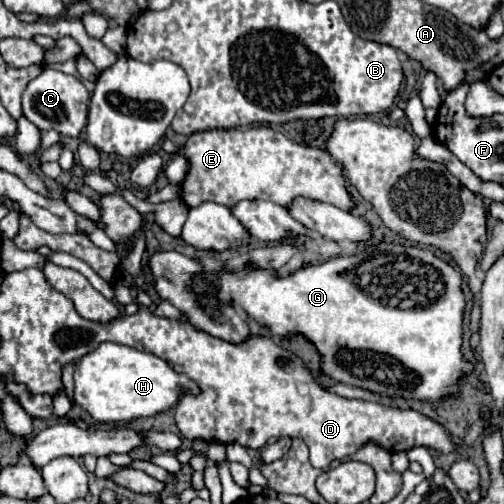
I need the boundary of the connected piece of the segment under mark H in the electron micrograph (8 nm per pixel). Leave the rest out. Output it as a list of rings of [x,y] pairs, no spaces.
[[[102,342],[96,350],[84,354],[76,362],[76,370],[74,370],[74,402],[80,408],[88,410],[88,414],[96,422],[106,422],[106,424],[110,424],[110,422],[130,422],[130,420],[140,418],[140,416],[154,416],[158,412],[164,412],[178,402],[178,390],[180,388],[188,388],[192,392],[198,392],[194,382],[190,382],[182,374],[176,374],[158,356],[122,346],[122,344],[116,344],[116,342]]]

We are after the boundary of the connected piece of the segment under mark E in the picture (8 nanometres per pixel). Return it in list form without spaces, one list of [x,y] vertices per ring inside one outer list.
[[[258,126],[258,128],[230,128],[230,130],[196,132],[188,138],[182,154],[190,164],[188,174],[184,182],[180,184],[182,202],[188,208],[196,208],[202,202],[216,202],[216,204],[234,208],[240,200],[270,200],[270,202],[276,202],[288,208],[300,196],[308,200],[328,202],[346,212],[350,212],[356,206],[344,184],[344,168],[332,158],[330,152],[316,148],[316,146],[298,144],[272,128]]]

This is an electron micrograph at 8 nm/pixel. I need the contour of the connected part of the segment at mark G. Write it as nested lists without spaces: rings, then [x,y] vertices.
[[[382,242],[382,244],[368,246],[366,250],[362,250],[356,256],[338,256],[338,258],[332,258],[332,260],[328,260],[324,264],[318,264],[318,266],[306,266],[304,270],[298,270],[288,278],[276,278],[268,270],[244,268],[238,274],[230,274],[230,272],[222,272],[220,276],[204,274],[204,282],[210,282],[210,280],[218,280],[220,300],[230,302],[232,306],[246,310],[256,322],[266,324],[272,330],[272,334],[288,336],[288,334],[300,332],[308,340],[312,340],[316,344],[318,352],[322,354],[322,370],[328,376],[336,378],[338,382],[344,382],[344,384],[350,384],[350,386],[360,386],[360,388],[366,388],[366,390],[372,390],[372,392],[378,392],[378,394],[384,394],[384,396],[390,396],[390,398],[404,398],[404,400],[418,398],[418,400],[430,400],[432,402],[432,400],[440,400],[444,396],[456,394],[458,392],[458,378],[462,376],[462,372],[470,370],[470,364],[466,364],[462,360],[462,352],[460,352],[460,348],[462,348],[462,312],[464,312],[462,276],[454,266],[446,264],[444,260],[436,258],[432,252],[428,252],[424,248],[384,244]]]

